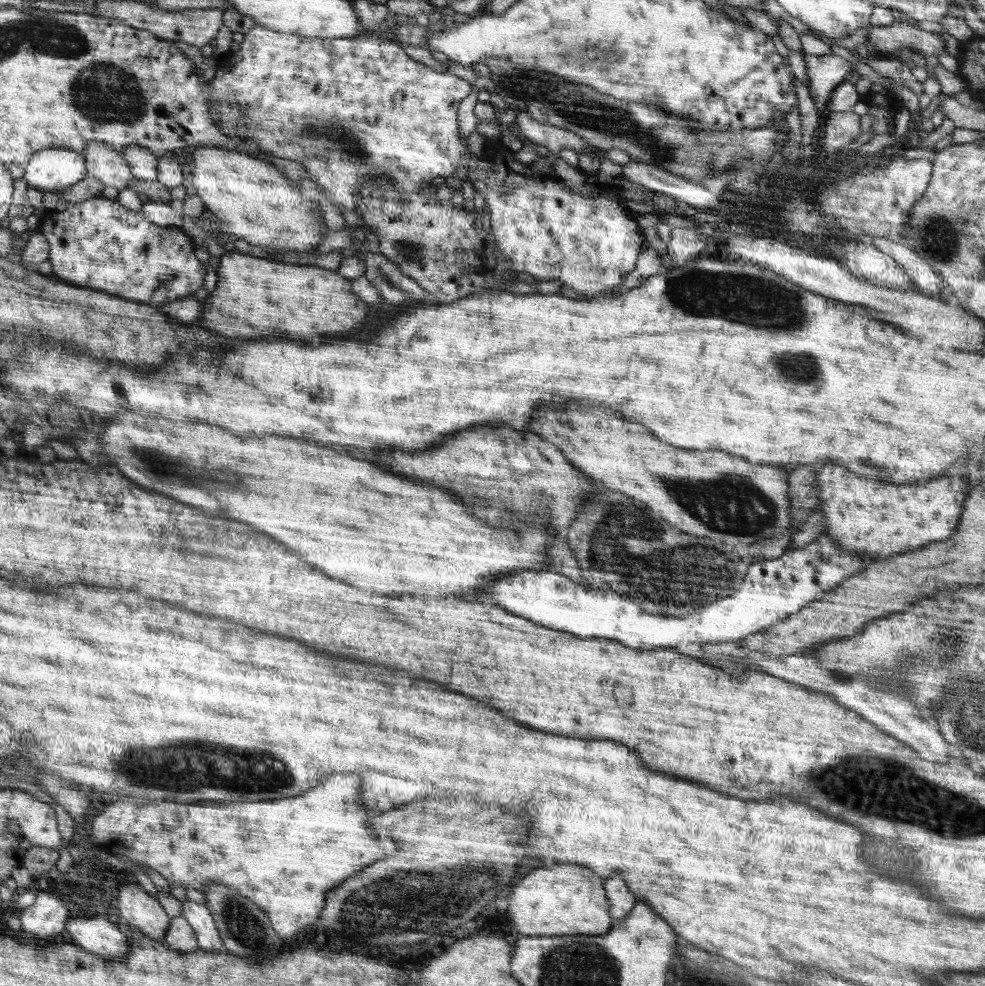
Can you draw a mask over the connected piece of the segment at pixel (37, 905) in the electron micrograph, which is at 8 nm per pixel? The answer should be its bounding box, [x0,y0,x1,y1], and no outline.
[19,890,69,938]

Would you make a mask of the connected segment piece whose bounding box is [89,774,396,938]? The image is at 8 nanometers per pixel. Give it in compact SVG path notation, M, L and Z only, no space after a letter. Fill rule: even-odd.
M334 774L334 778L328 778L324 784L316 786L314 790L308 790L306 796L294 796L294 798L280 798L280 800L270 800L270 802L215 802L215 801L198 801L196 803L187 803L186 806L158 806L158 804L134 804L132 800L113 800L99 816L94 818L89 834L92 840L98 844L112 844L112 855L126 856L132 864L136 864L138 868L148 866L156 872L160 872L164 878L170 883L178 884L178 886L192 886L196 890L204 890L206 884L210 884L210 880L214 882L222 882L224 886L232 886L236 890L240 890L246 898L250 898L252 902L256 902L258 906L262 906L262 910L266 910L266 914L270 914L270 922L274 922L274 930L278 930L278 934L282 938L292 938L298 930L302 930L306 924L312 924L314 920L318 920L318 914L324 908L324 898L326 898L326 890L334 890L338 884L342 884L346 878L354 876L356 872L360 872L362 868L374 864L374 860L382 860L386 858L386 854L392 854L396 850L394 840L388 840L384 834L374 834L368 826L368 814L370 810L364 808L360 804L360 776L356 774Z

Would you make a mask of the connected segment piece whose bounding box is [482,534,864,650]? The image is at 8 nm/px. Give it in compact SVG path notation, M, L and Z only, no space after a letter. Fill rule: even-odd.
M820 535L808 546L788 547L778 558L751 564L743 583L733 596L722 598L706 610L683 617L650 614L626 596L612 590L586 588L566 575L552 571L522 569L520 573L505 574L492 588L484 588L482 598L512 614L530 619L554 630L566 630L582 638L607 638L625 643L636 650L681 648L683 642L732 642L774 626L785 617L797 613L808 602L822 598L848 576L864 570L862 558L842 552L836 538Z

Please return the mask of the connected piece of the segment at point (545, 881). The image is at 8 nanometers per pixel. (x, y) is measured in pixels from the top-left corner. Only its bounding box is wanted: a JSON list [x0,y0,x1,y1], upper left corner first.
[508,866,613,936]

